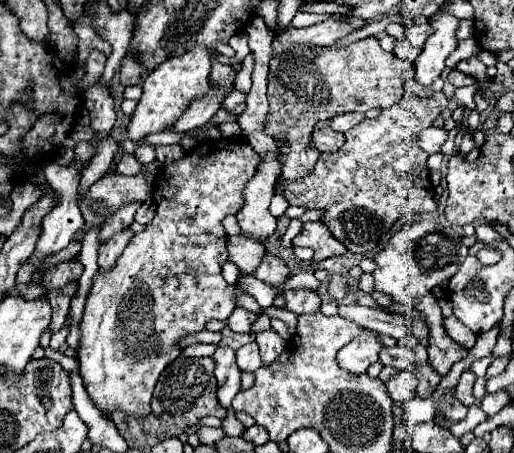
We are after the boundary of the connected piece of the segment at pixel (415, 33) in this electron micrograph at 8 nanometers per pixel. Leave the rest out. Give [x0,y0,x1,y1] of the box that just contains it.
[406,25,432,47]

